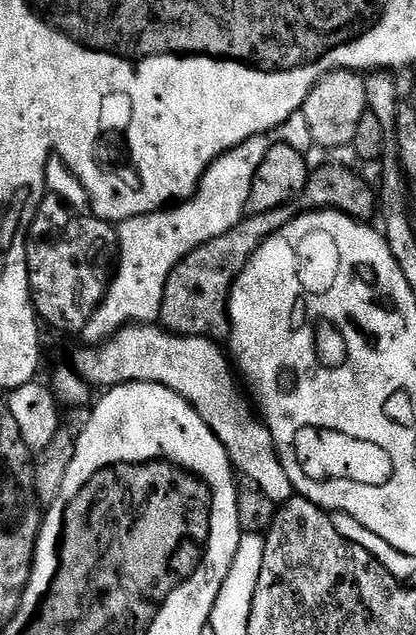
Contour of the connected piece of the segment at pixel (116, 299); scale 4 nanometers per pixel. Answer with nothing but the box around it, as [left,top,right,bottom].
[81,113,310,345]

